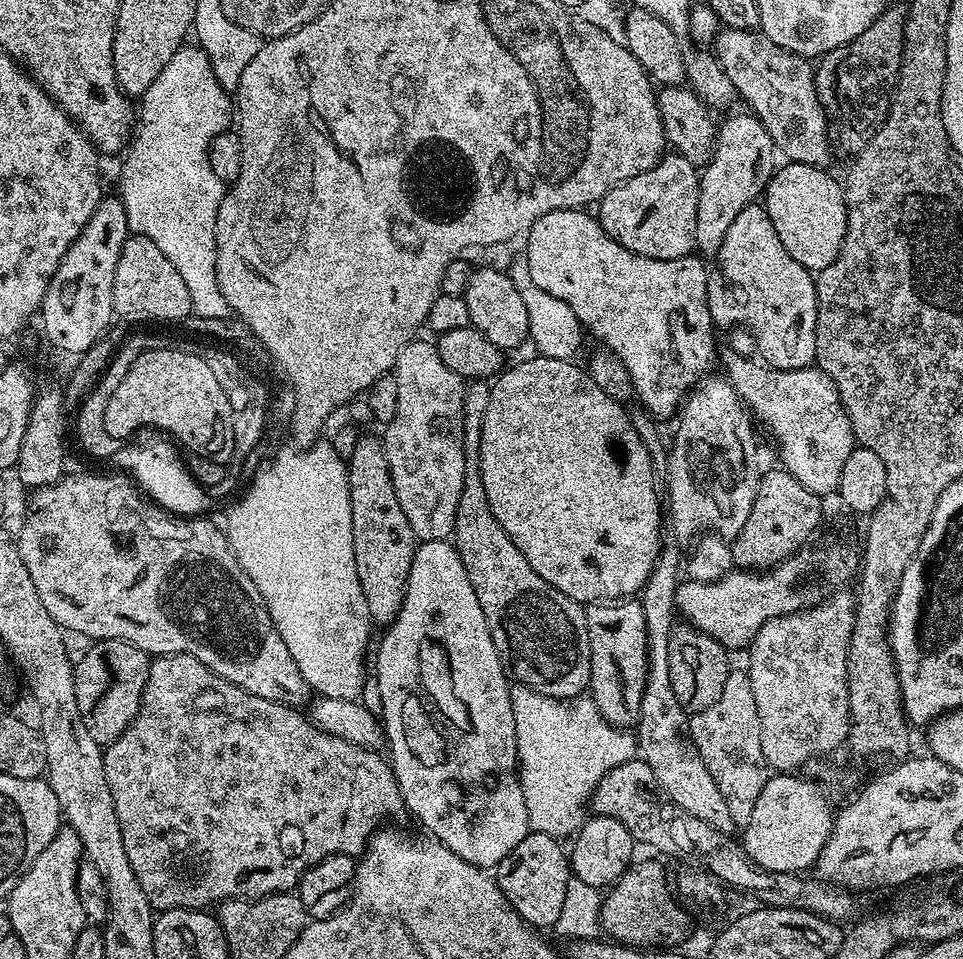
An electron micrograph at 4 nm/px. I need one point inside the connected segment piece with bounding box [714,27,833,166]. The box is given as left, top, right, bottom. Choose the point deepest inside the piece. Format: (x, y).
(780, 86)

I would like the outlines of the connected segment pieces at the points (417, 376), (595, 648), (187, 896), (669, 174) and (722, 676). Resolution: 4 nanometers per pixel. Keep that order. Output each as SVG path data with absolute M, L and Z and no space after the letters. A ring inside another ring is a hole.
M414 338L403 350L398 354L394 375L398 382L398 407L394 410L394 418L386 425L382 432L384 442L384 454L386 456L386 466L390 472L390 482L394 486L394 494L398 494L398 503L402 505L402 514L406 514L406 522L410 522L410 530L414 530L417 541L425 540L447 540L452 535L452 527L454 526L454 518L458 512L458 502L465 499L464 492L464 475L468 472L468 460L464 457L466 445L462 442L462 406L464 405L464 390L466 381L463 376L454 374L454 370L450 370L450 366L445 366L442 358L438 358L438 350L435 343Z
M639 599L589 604L584 609L590 638L590 678L592 701L617 728L631 729L639 718L643 687L647 678L646 617Z
M190 654L158 656L149 663L138 714L126 731L103 749L103 753L106 786L109 787L110 798L114 800L122 846L126 848L126 858L130 860L134 878L138 880L142 894L146 894L153 909L160 912L175 908L208 910L226 900L261 900L264 896L274 896L278 892L291 893L299 885L304 871L326 857L363 856L369 840L376 835L381 825L388 822L383 820L405 811L404 799L396 775L392 773L392 765L379 751L363 748L350 740L334 738L334 734L326 734L307 715L302 716L298 712L295 707L258 698L234 686Z
M665 154L650 170L621 184L615 184L598 202L600 224L626 250L646 258L677 260L696 246L700 172L686 158Z
M687 622L677 623L672 629L669 640L670 681L679 706L687 714L706 710L706 706L714 706L714 702L722 698L730 671L728 656L729 649Z

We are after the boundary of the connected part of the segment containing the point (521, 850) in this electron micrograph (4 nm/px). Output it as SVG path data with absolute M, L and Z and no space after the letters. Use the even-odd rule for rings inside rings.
M529 830L526 838L502 858L502 862L494 869L494 879L502 890L502 894L510 902L510 906L524 919L524 923L536 930L551 929L558 922L558 914L562 910L562 897L566 895L566 882L570 878L570 856L559 839L550 834Z

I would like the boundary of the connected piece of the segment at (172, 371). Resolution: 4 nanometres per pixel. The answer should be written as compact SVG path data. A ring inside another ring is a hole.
M165 346L143 352L126 370L126 378L118 382L114 394L110 394L110 402L106 402L106 434L110 434L118 442L124 442L141 429L159 430L167 434L177 445L185 444L193 456L205 456L207 460L226 462L234 450L234 432L228 424L228 404L220 396L220 387L212 380L212 372L204 368L201 360L191 360L183 347Z

